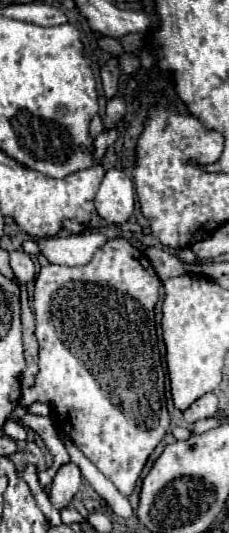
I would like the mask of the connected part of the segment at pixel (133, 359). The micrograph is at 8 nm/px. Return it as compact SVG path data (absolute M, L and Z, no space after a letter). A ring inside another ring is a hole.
M114 238L110 242L106 242L104 246L100 246L94 254L94 258L84 264L84 266L58 266L58 264L46 264L38 276L36 276L36 290L34 290L34 314L36 314L36 338L40 342L40 372L36 376L36 384L32 388L22 388L22 398L20 404L22 406L30 406L34 402L46 402L52 406L54 410L54 420L56 420L56 428L66 434L76 448L118 488L120 494L124 494L126 498L132 494L140 472L144 470L150 454L154 452L154 448L160 444L160 440L164 438L166 430L168 430L168 410L166 410L166 396L164 396L164 370L162 370L162 362L160 362L160 350L158 350L158 342L156 342L156 322L154 322L154 306L160 298L160 278L156 274L156 270L152 268L148 256L144 252L140 252L138 248L134 248L128 240L124 238Z

